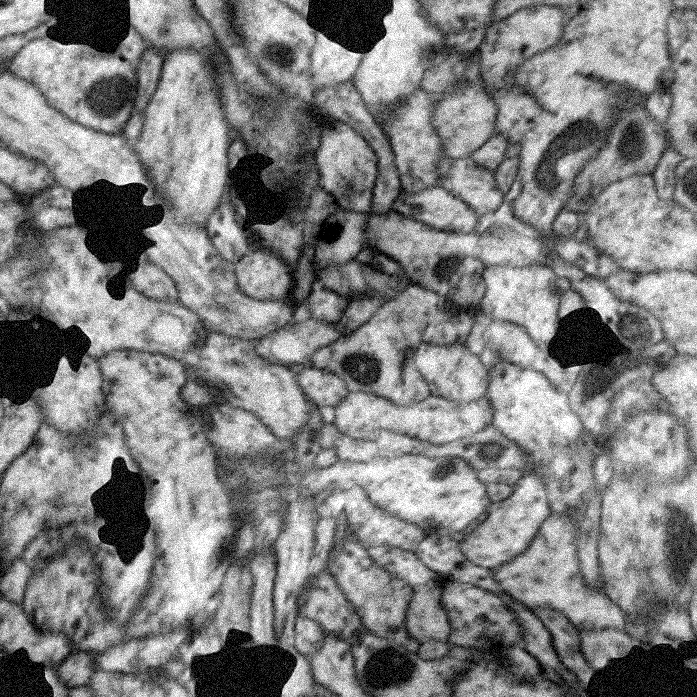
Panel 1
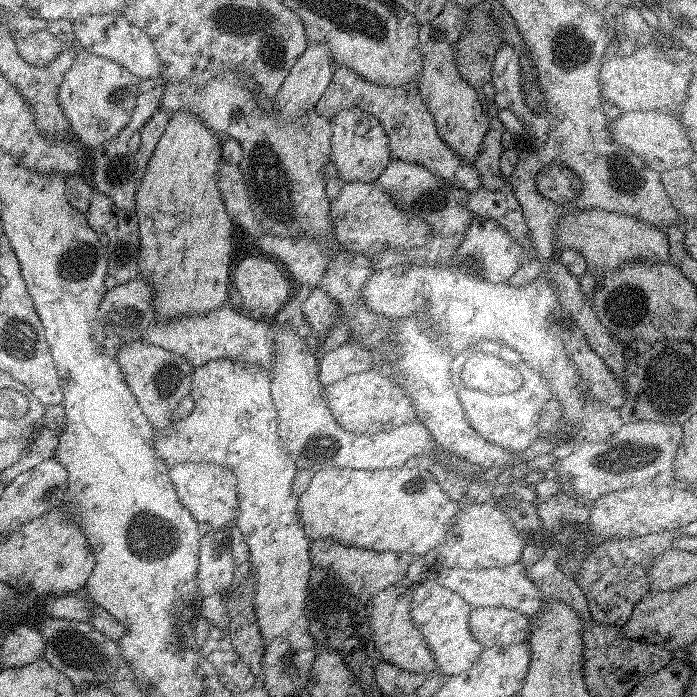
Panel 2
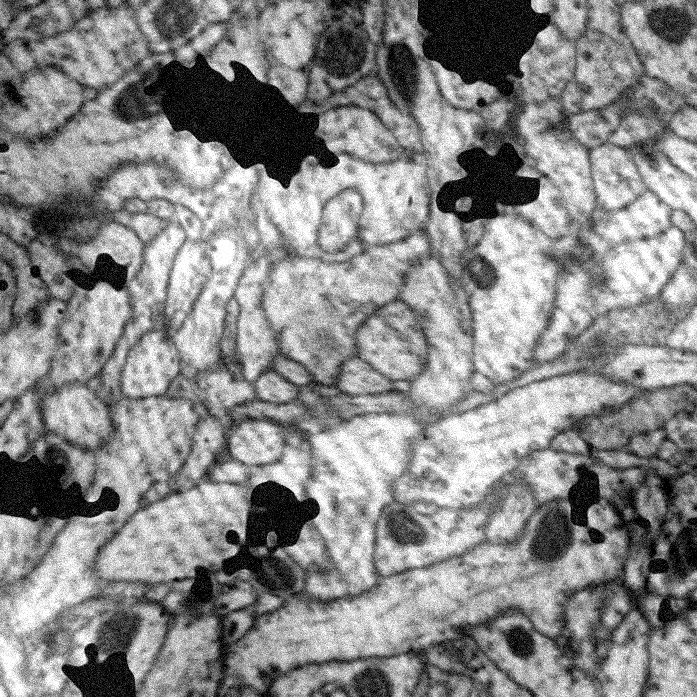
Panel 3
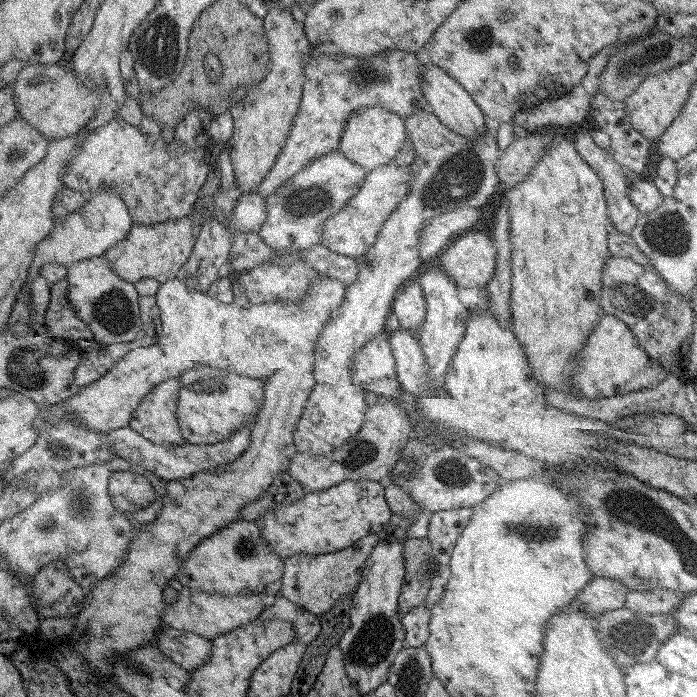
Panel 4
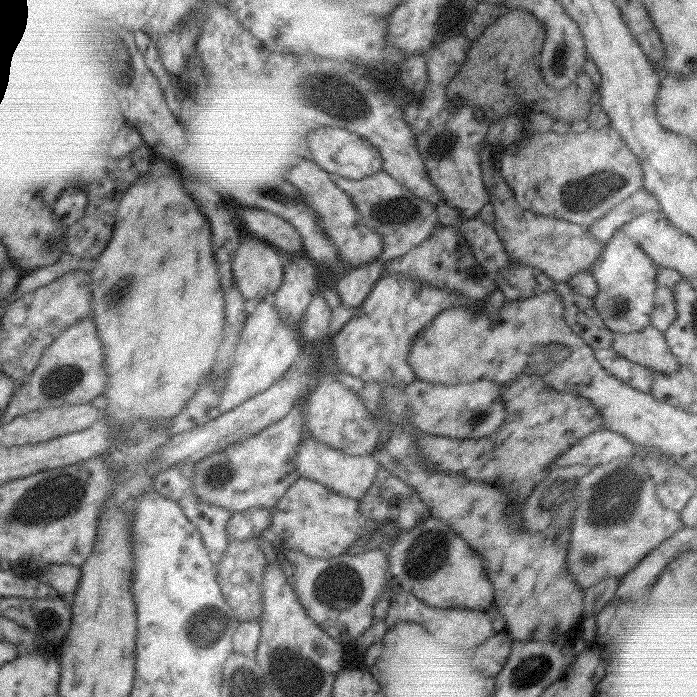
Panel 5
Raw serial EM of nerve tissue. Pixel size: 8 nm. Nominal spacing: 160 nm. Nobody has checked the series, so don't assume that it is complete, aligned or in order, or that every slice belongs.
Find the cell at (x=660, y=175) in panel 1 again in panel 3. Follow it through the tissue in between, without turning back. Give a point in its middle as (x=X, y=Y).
(x=197, y=47)

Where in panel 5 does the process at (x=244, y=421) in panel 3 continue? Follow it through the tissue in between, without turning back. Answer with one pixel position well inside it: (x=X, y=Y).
(x=258, y=269)

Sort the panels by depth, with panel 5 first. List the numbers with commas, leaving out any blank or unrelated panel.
5, 4, 2, 3, 1

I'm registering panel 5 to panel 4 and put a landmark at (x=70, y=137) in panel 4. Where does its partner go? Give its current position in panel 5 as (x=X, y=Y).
(x=653, y=134)

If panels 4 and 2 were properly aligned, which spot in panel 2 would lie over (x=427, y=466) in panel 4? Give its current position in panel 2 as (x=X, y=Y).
(x=252, y=473)

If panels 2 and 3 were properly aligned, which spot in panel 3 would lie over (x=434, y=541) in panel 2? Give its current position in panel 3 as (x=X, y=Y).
(x=543, y=249)

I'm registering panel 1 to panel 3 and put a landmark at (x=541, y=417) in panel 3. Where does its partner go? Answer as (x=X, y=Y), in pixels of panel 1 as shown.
(x=259, y=521)

